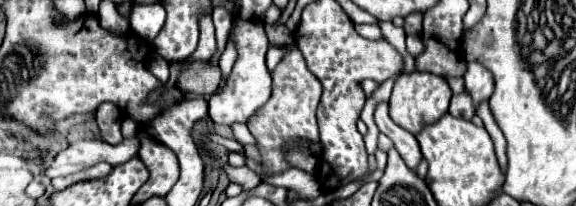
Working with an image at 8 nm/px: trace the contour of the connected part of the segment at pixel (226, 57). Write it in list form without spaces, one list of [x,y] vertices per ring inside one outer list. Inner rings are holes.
[[[228,41],[228,45],[226,45],[224,53],[220,55],[220,61],[218,61],[218,65],[220,65],[222,73],[224,73],[224,79],[222,79],[222,83],[220,83],[220,87],[222,87],[222,85],[226,83],[226,77],[230,75],[230,69],[232,69],[232,41]]]

